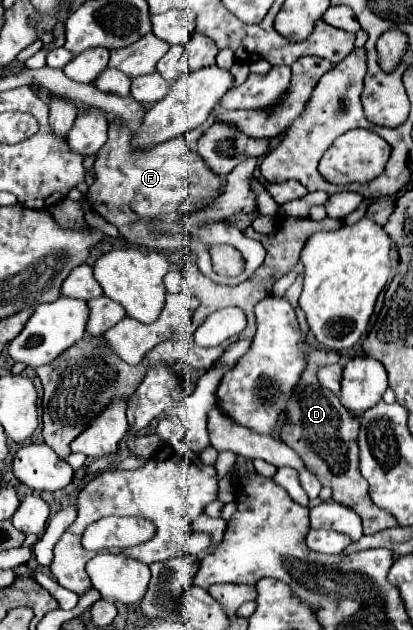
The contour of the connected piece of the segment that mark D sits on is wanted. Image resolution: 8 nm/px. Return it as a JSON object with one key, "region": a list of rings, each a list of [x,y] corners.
{"region":[[[312,349],[308,353],[308,367],[302,373],[302,379],[298,383],[296,393],[288,401],[286,409],[286,425],[282,427],[280,439],[290,445],[306,463],[306,467],[320,479],[322,485],[328,485],[334,489],[334,501],[350,507],[356,511],[362,519],[364,533],[372,535],[382,529],[394,527],[396,521],[386,513],[384,509],[378,509],[368,495],[368,483],[360,475],[358,469],[358,417],[354,417],[340,399],[322,389],[322,385],[316,379],[316,373],[320,367],[328,363],[338,363],[340,355],[330,349]]]}

